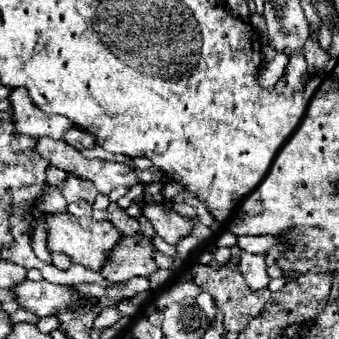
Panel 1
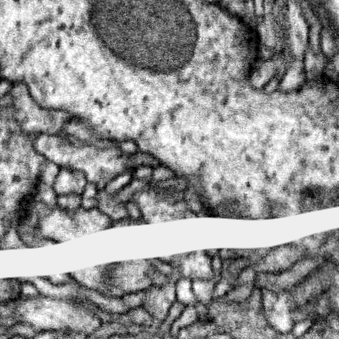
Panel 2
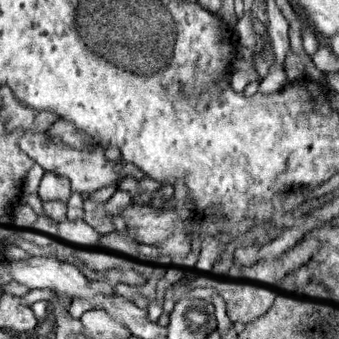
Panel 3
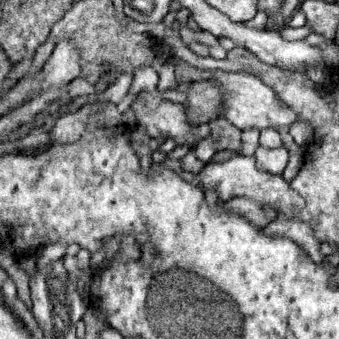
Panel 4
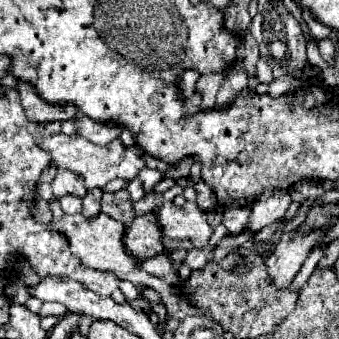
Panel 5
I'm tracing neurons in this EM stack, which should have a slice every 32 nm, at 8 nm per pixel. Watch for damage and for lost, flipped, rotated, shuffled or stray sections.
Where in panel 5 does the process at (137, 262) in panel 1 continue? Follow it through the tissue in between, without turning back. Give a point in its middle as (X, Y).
(144, 238)

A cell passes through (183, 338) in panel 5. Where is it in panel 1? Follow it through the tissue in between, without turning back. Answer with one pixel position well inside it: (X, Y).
(184, 323)

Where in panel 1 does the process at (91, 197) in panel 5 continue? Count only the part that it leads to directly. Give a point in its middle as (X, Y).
(100, 207)

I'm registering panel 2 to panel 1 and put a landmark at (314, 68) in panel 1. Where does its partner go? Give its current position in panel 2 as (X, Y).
(312, 69)

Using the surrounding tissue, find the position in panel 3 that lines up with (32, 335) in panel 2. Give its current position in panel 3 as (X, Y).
(19, 294)

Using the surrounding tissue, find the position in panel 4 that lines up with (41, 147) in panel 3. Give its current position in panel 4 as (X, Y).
(284, 199)

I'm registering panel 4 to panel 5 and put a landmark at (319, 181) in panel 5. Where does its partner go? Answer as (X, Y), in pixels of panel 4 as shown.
(21, 152)

